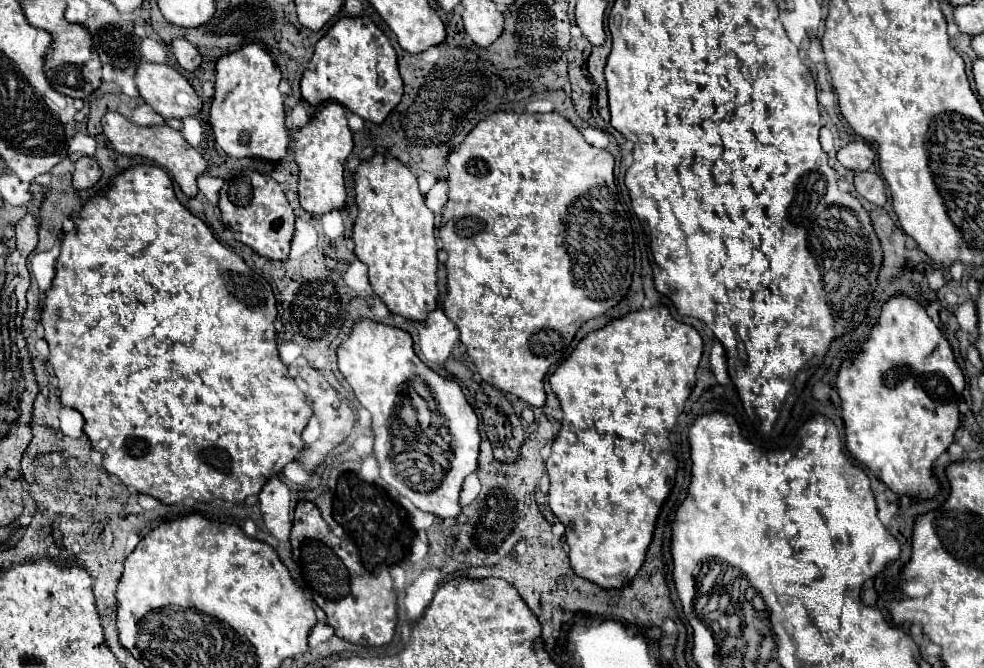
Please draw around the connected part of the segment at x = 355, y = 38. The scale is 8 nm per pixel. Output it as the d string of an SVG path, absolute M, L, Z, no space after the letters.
M341 18L317 42L315 54L301 80L301 94L311 106L335 102L367 122L381 124L403 96L397 54L371 18Z

